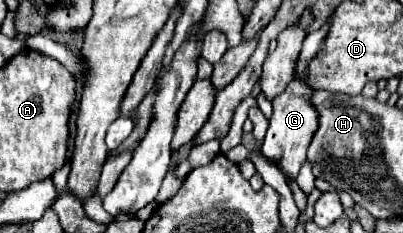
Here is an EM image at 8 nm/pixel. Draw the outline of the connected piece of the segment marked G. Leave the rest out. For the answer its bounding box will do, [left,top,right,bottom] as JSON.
[263,79,317,181]

